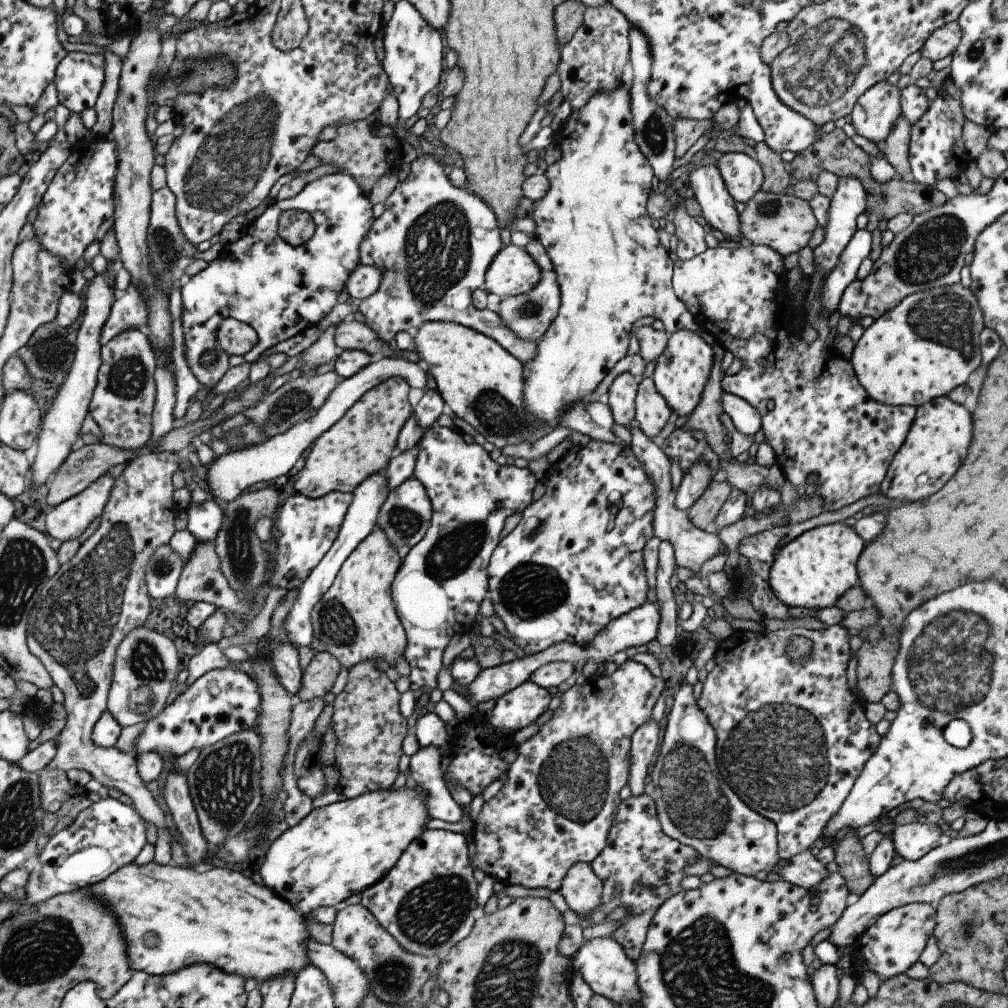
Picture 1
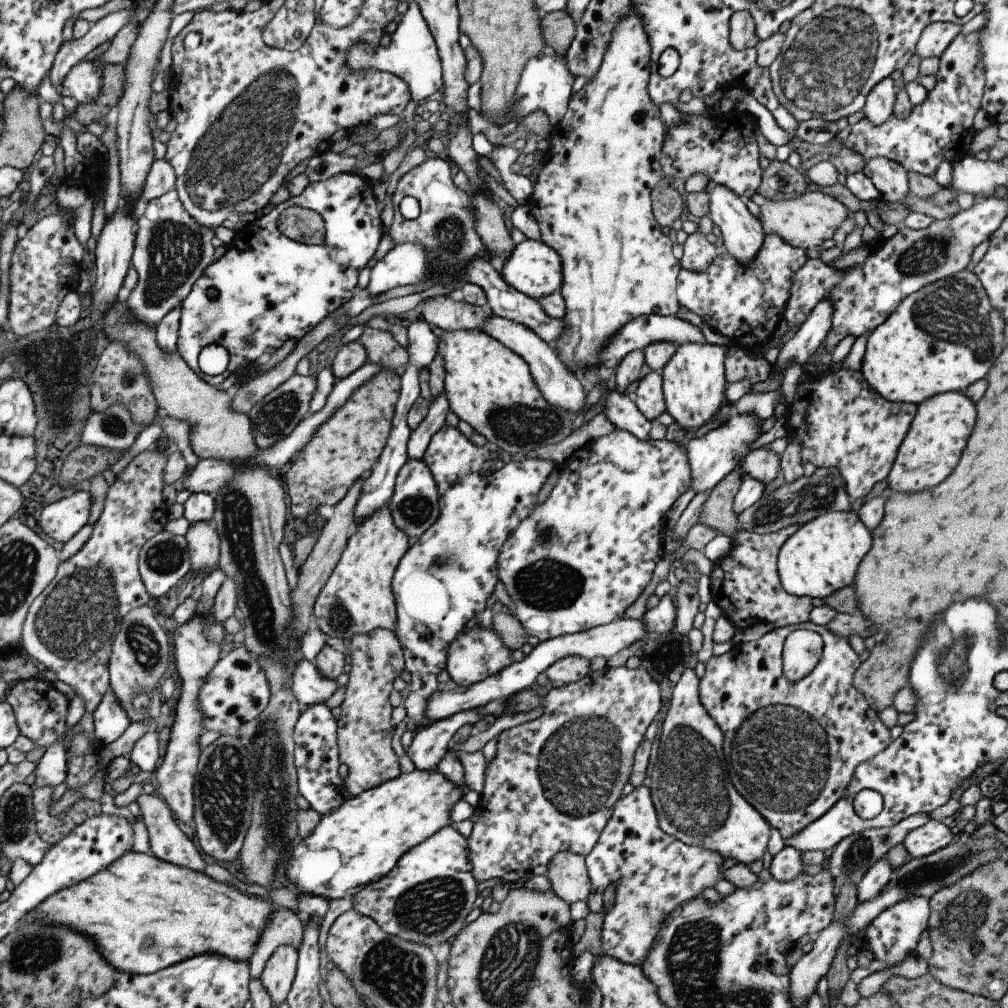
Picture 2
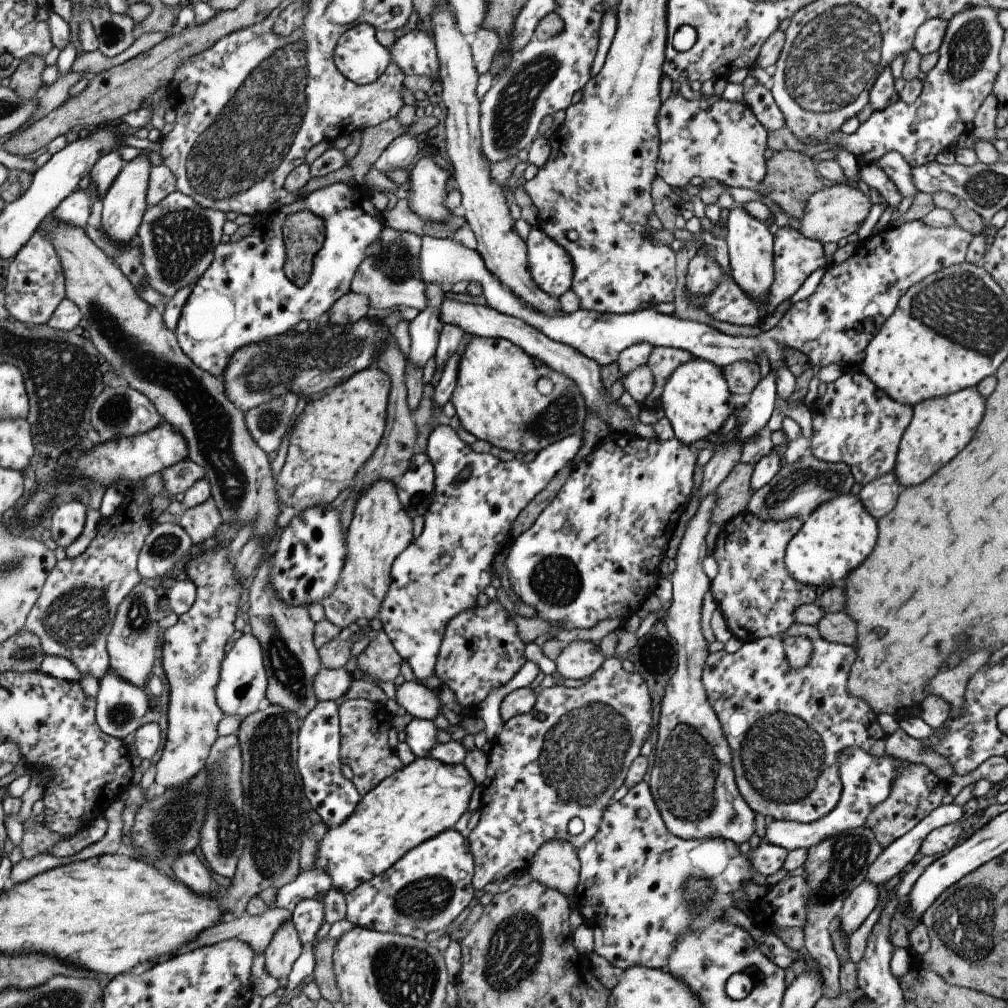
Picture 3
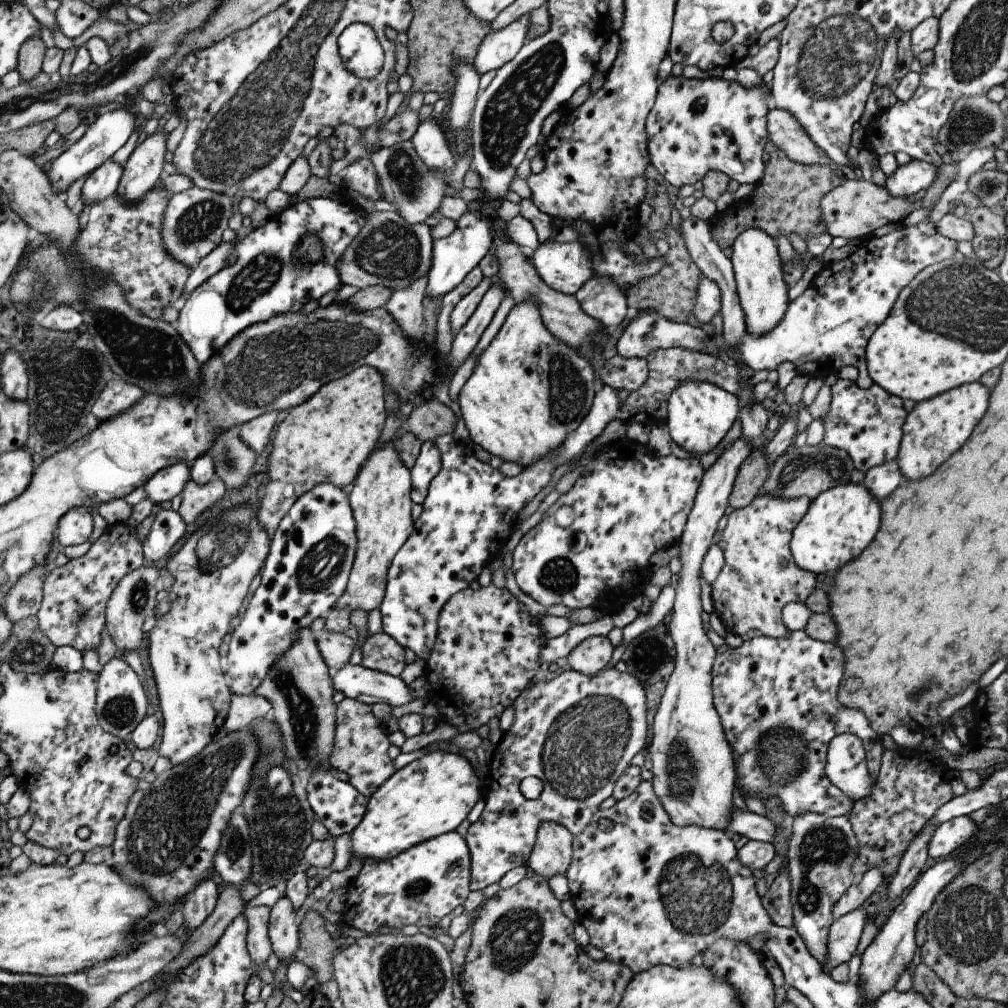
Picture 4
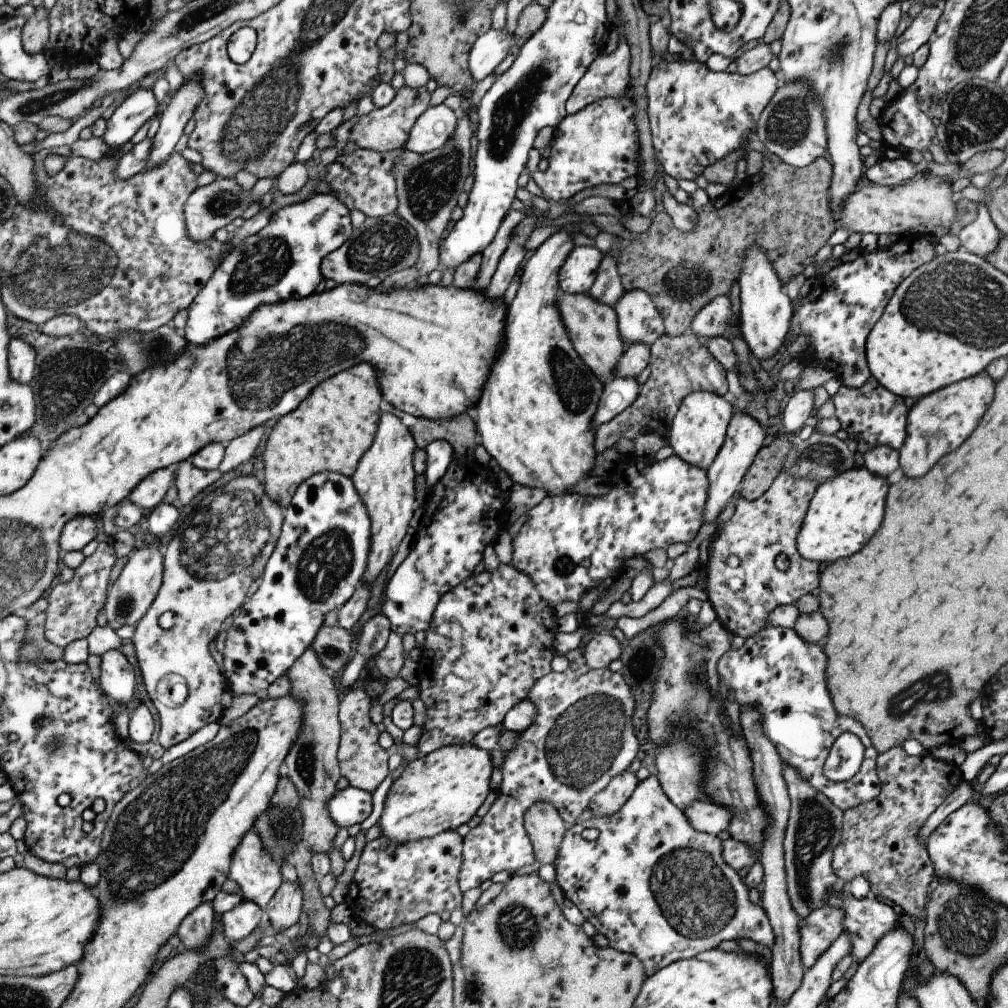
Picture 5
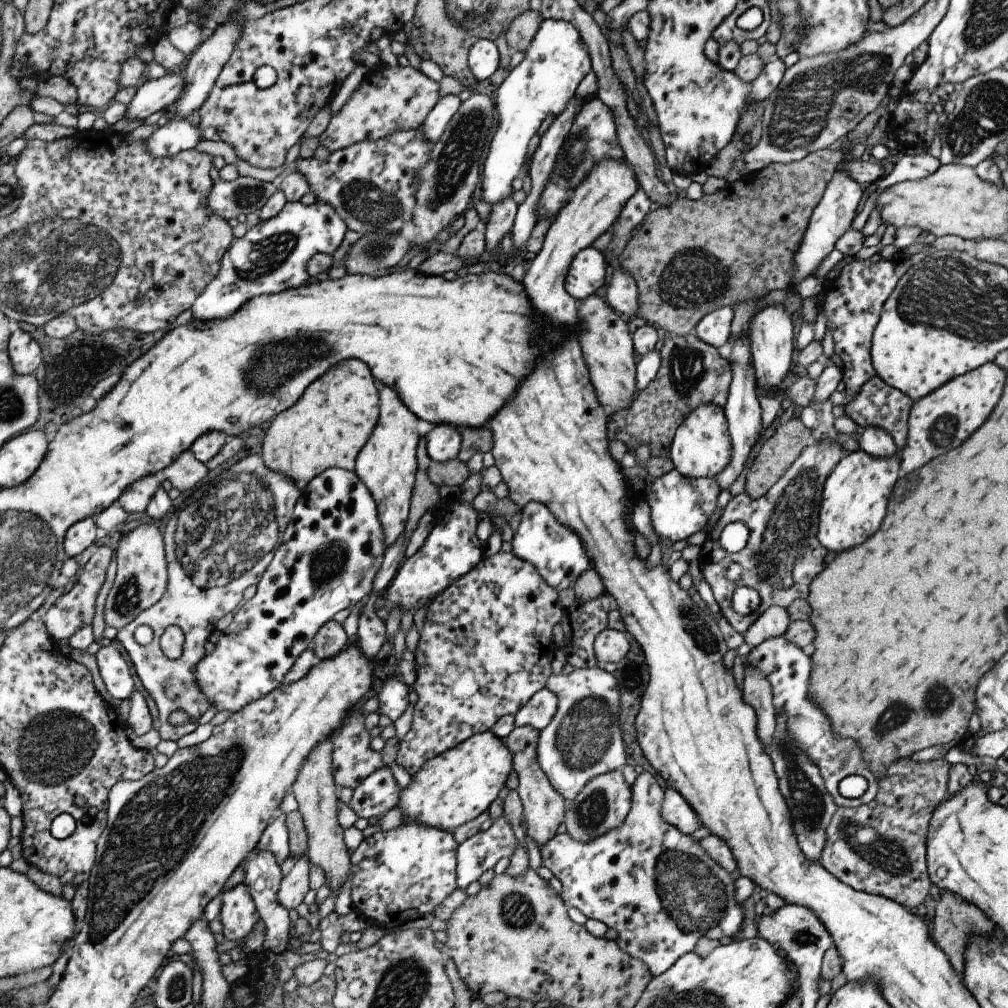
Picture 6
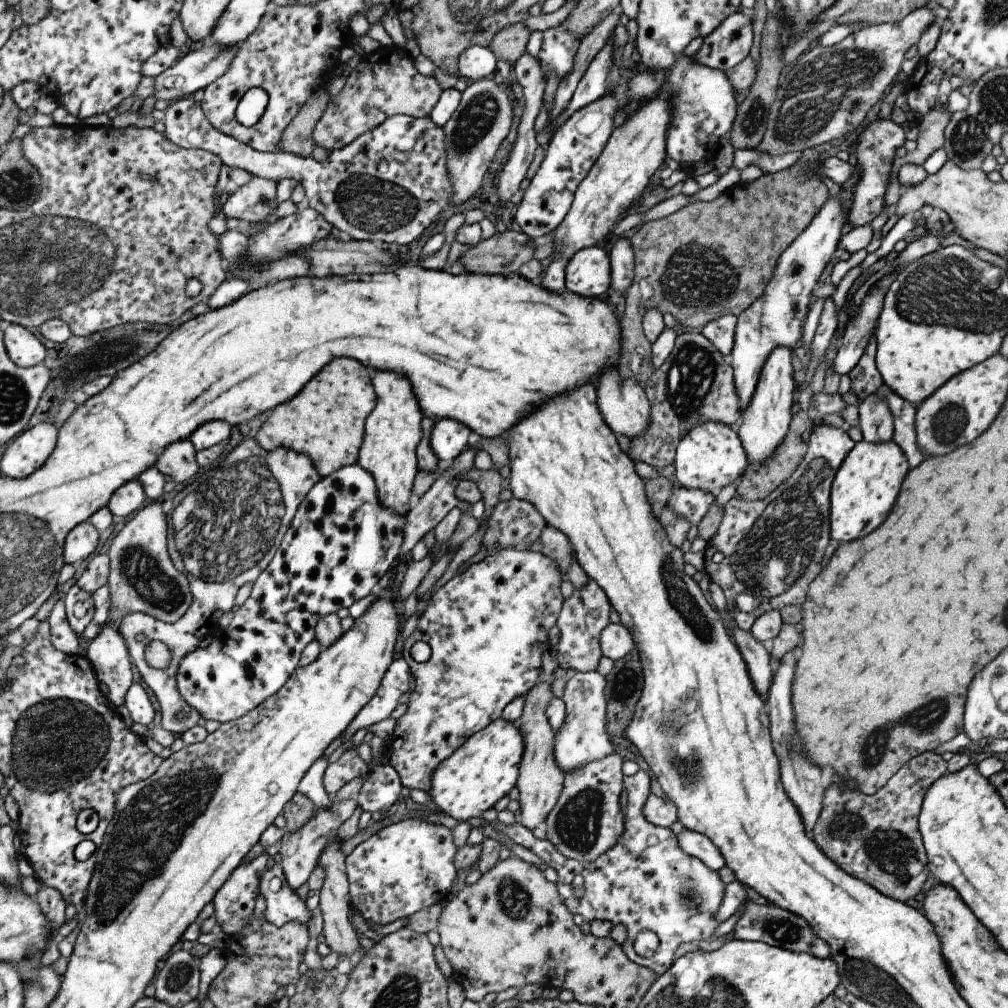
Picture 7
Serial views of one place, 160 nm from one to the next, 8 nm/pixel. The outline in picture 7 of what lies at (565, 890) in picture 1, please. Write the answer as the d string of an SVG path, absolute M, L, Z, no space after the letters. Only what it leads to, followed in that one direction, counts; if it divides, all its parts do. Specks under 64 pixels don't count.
M550 648L543 652L543 656L541 656L542 678L524 696L524 706L517 721L519 734L523 737L523 754L521 754L515 784L517 791L519 791L519 823L531 832L534 828L543 826L547 814L553 810L553 806L563 790L564 774L555 766L555 760L551 756L554 731L545 718L545 708L547 708L549 700L554 698L551 693L551 682L554 680L553 670L558 667L554 656L555 652Z

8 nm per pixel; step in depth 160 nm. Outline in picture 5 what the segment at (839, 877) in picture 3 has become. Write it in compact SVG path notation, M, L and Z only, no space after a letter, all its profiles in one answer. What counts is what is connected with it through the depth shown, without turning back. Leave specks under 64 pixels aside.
M782 764L781 776L790 800L782 840L786 895L791 908L800 919L808 916L811 910L825 905L826 898L831 893L847 887L840 878L832 873L830 867L832 852L840 841L842 810L829 801L824 794L815 790L807 781L804 781L791 765Z

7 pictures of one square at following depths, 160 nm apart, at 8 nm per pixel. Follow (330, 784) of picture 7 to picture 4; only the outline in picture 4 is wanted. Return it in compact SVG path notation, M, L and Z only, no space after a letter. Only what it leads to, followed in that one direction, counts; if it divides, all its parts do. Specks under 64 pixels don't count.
M343 697L336 704L334 715L334 743L326 762L335 770L345 772L348 783L367 799L395 772L392 760L387 756L388 734L371 714L371 707L356 699Z

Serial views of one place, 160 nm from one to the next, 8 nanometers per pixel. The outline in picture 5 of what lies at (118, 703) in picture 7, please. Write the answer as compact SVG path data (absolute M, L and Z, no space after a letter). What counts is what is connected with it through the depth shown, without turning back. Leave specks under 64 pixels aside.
M120 649L105 651L100 658L101 692L108 698L125 704L135 688L135 674Z

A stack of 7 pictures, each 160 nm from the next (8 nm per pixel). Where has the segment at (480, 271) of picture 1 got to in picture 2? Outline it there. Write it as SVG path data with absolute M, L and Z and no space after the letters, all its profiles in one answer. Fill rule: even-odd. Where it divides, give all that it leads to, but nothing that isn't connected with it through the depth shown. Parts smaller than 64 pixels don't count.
M433 155L429 156L423 163L401 176L391 195L393 222L388 235L395 245L419 243L423 246L427 253L427 260L431 264L432 285L450 285L460 281L463 283L464 281L460 278L462 270L474 256L482 256L488 261L490 258L475 232L470 198L452 181L454 170L449 161ZM403 196L413 196L417 200L420 208L417 218L408 220L399 213L398 204ZM491 313L487 316L481 331L518 354L528 364L532 381L535 382L537 390L547 403L565 409L576 416L577 412L583 408L585 393L576 375L560 362L553 346L544 343L534 332L524 326L496 317Z

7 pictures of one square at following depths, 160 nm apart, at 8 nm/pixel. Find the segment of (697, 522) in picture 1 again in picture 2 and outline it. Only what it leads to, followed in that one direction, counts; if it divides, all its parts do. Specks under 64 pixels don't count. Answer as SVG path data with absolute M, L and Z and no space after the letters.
M737 465L715 484L699 511L699 523L713 528L718 534L732 538L737 530L738 517L736 512L733 512L732 502L744 476L744 470Z

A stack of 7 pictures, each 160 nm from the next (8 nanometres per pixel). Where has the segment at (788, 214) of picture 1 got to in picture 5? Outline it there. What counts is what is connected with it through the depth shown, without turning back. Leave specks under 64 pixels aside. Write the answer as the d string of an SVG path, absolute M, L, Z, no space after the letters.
M917 173L913 178L901 184L885 186L865 186L860 190L847 195L837 212L837 227L845 227L852 232L873 234L903 234L915 226L926 226L933 234L947 231L955 212L959 209L954 207L951 200L951 184L947 177L926 176Z

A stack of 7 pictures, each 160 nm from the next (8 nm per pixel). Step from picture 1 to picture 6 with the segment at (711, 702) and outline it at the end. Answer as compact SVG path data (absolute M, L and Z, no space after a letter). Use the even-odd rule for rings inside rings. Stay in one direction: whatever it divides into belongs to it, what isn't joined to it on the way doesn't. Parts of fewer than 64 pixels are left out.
M781 636L764 640L754 646L746 654L746 661L743 662L743 665L744 668L759 669L760 673L764 674L772 690L774 711L776 714L781 711L786 714L788 736L816 764L819 774L824 780L826 791L831 795L833 802L838 807L856 808L874 798L878 789L878 782L874 774L871 774L868 766L865 766L858 744L851 739L838 739L832 735L826 714L823 714L823 711L808 697L807 685L811 663L810 658L805 656L799 647L787 642L787 639ZM851 748L855 750L857 760L853 760L851 766L849 764L845 766L843 764L843 754L847 754L847 750L851 750ZM847 774L859 774L859 776L863 776L867 780L867 790L859 798L848 799L839 794L838 784L841 782L841 778L845 778Z

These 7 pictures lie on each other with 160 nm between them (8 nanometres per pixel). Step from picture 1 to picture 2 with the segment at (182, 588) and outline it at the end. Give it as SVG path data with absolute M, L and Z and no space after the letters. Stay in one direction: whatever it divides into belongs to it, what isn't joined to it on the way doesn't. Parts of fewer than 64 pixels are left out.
M207 521L190 522L184 534L190 569L206 570L208 575L218 566L220 540Z

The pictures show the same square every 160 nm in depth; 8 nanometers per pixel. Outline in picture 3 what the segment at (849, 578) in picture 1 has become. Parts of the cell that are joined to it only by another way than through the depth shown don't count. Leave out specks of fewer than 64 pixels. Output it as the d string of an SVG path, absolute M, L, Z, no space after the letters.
M851 493L834 496L819 503L804 518L801 528L790 538L784 552L788 575L803 584L817 586L842 585L843 579L867 558L877 538L875 520L857 496Z

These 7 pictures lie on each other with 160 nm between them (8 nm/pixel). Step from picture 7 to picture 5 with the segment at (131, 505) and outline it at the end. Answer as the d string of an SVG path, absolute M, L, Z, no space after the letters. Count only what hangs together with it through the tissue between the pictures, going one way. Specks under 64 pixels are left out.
M173 466L157 469L142 478L134 489L128 494L126 501L138 506L144 513L148 513L155 505L159 504L165 496L167 488L174 481Z

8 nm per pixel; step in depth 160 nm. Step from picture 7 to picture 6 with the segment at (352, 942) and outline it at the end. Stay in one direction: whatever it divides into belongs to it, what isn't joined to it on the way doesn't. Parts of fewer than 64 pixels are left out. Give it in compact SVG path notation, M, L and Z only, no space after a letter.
M332 738L321 741L308 752L307 758L298 770L295 782L291 790L298 804L298 811L302 816L302 823L306 830L306 857L311 865L319 867L324 874L325 886L329 886L330 892L335 892L350 876L350 856L343 842L343 829L338 823L336 815L339 802L338 788L333 782L331 772Z

